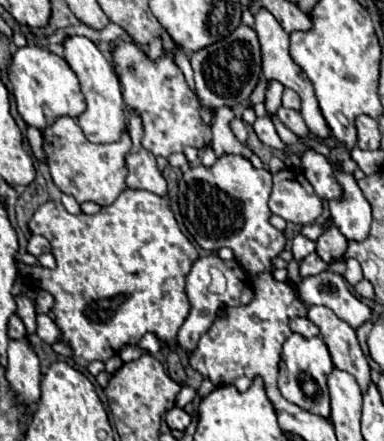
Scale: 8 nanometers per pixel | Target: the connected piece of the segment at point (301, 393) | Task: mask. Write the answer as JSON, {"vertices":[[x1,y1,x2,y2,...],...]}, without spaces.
{"vertices":[[291,334,289,340,283,344,281,352,281,364,279,364,279,390,281,396,299,408,305,408,307,412,313,412,317,416,325,416,329,420,329,390,327,390,327,376,333,370,331,354,321,340,321,336,315,338,303,338,299,334]]}

